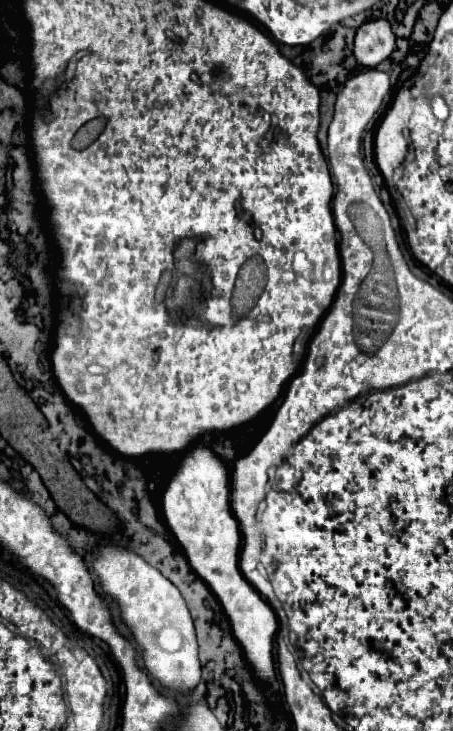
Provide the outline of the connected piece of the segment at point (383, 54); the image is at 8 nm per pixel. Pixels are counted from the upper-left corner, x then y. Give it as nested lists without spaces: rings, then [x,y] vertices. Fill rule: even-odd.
[[[371,20],[365,22],[353,42],[353,54],[355,60],[365,68],[375,68],[383,60],[391,56],[395,50],[395,34],[391,32],[391,26],[387,20]]]

